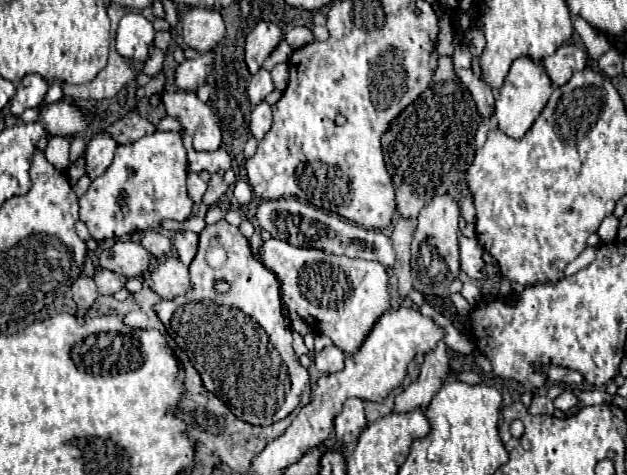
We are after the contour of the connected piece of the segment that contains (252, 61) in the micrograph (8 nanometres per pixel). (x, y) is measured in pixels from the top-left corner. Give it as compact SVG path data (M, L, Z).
M259 22L245 38L245 62L251 74L255 74L265 58L281 42L281 30L271 22Z

